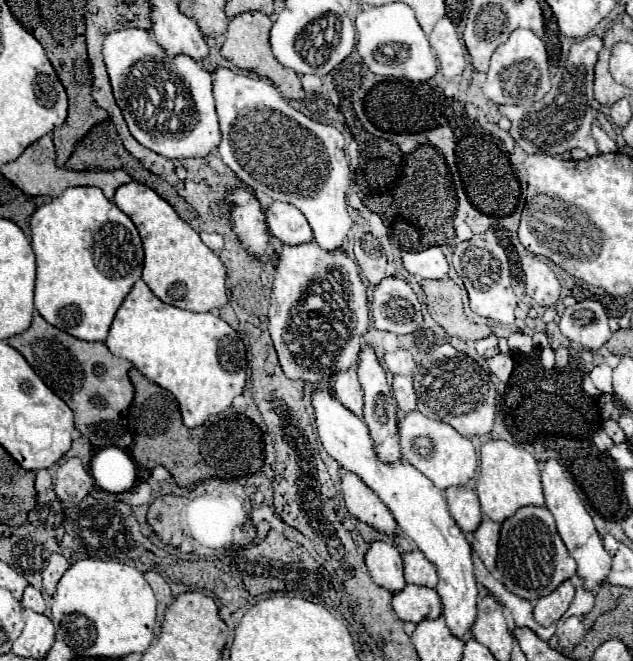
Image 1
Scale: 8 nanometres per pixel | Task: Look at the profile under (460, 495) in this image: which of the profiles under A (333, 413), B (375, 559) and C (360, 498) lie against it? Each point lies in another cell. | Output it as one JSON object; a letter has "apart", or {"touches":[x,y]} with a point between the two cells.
{"A":{"touches":[451,516]},"B":"apart","C":"apart"}

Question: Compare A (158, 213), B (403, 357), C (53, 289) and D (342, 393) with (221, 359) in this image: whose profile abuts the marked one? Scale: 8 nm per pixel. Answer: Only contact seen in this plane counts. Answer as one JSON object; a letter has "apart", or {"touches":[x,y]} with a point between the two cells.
{"A":{"touches":[172,304]},"B":"apart","C":{"touches":[119,307]},"D":"apart"}

